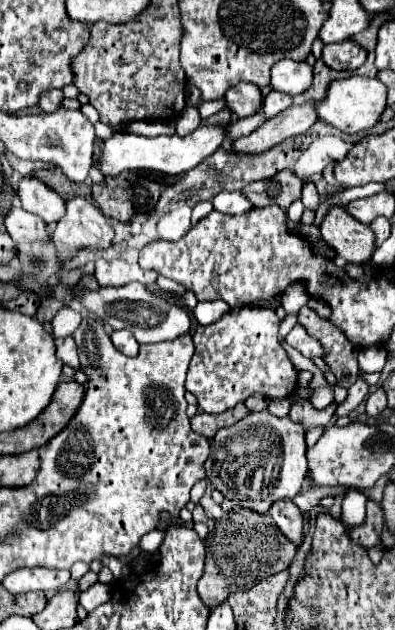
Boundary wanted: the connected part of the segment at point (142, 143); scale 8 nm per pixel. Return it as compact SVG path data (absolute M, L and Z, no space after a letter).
M215 123L215 125L199 125L189 135L159 135L159 137L143 137L135 133L125 135L113 135L107 141L103 141L103 155L101 155L101 171L103 175L119 175L121 171L137 171L137 169L149 169L159 171L165 175L183 175L197 167L203 159L213 155L229 137L229 123Z

